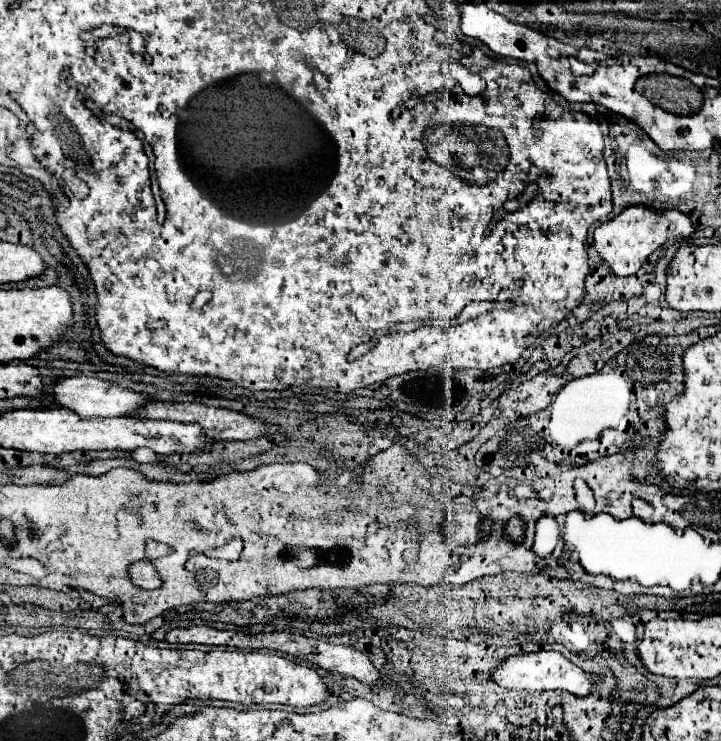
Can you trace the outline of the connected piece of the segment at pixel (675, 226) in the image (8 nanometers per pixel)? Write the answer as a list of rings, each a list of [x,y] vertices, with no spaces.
[[[629,206],[619,216],[607,220],[595,228],[595,248],[599,256],[609,264],[613,274],[631,276],[641,264],[669,238],[689,238],[693,234],[691,220],[679,210],[653,210],[645,206]]]

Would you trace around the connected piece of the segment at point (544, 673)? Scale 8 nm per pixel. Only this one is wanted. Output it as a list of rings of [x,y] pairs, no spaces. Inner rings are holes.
[[[527,652],[527,654],[515,654],[505,658],[501,664],[497,664],[491,670],[491,680],[509,690],[529,690],[529,692],[543,692],[543,690],[567,690],[573,696],[589,696],[593,690],[593,676],[575,664],[571,664],[563,654],[559,652]]]

